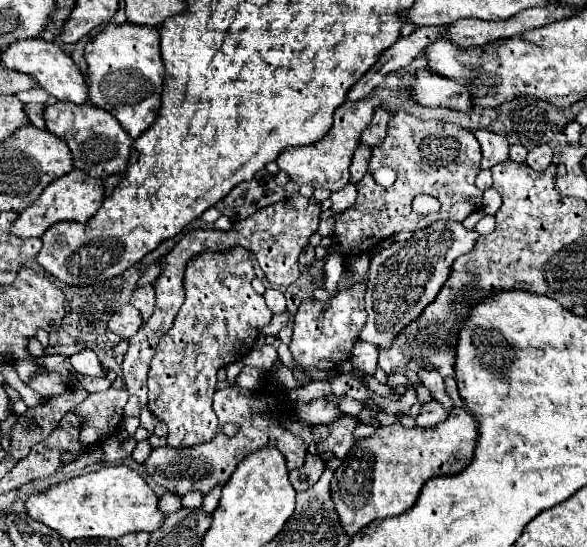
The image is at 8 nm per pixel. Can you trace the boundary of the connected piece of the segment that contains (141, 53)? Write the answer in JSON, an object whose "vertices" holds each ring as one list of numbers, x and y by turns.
{"vertices":[[130,22,118,26,108,24,86,44,84,58,88,64,90,102,108,110,132,138,138,138,142,132,146,132,156,120,164,82,158,30]]}

